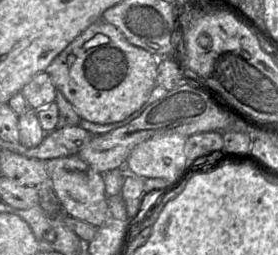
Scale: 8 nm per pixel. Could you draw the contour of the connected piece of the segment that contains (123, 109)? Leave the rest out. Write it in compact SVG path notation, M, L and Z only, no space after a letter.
M101 18L75 38L46 72L81 119L108 125L125 120L149 99L156 85L157 67L156 56L132 45L117 27Z

